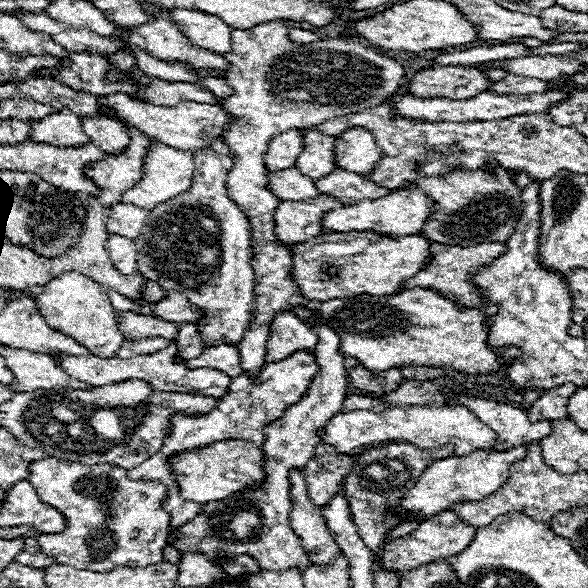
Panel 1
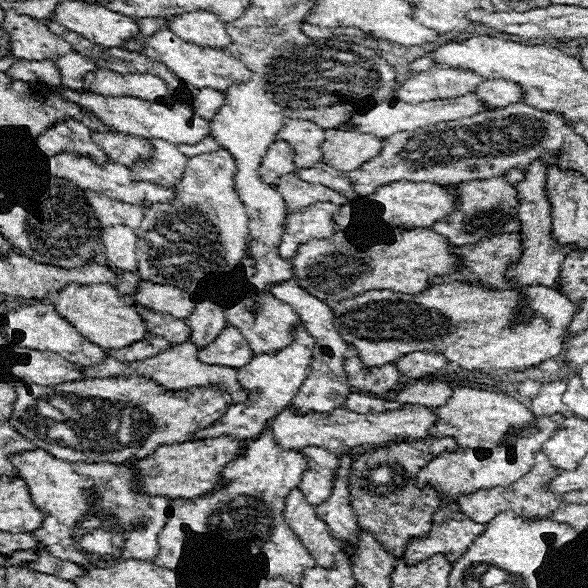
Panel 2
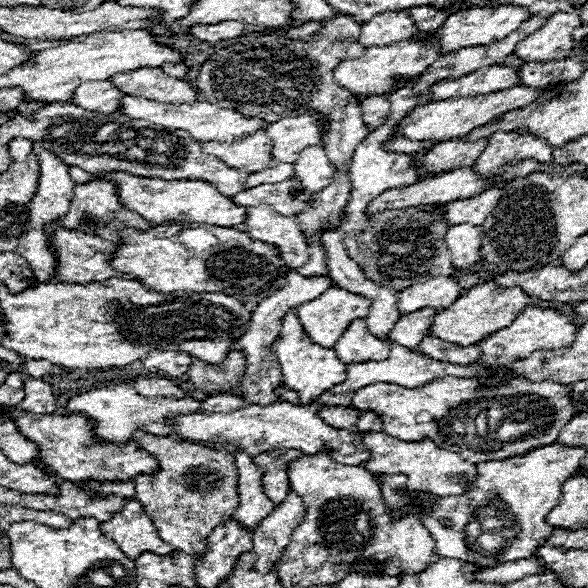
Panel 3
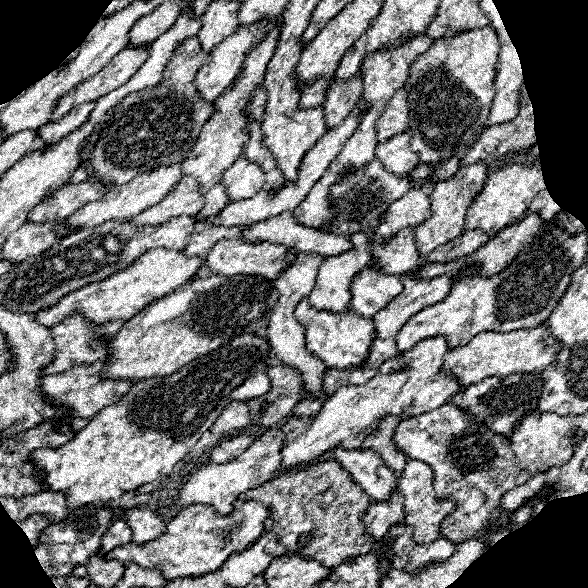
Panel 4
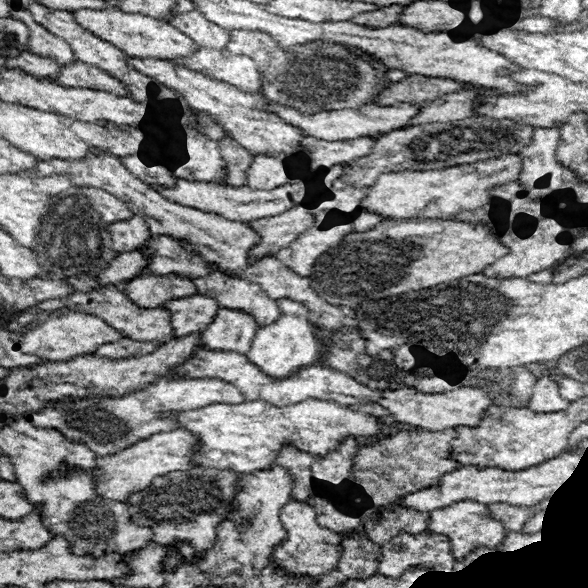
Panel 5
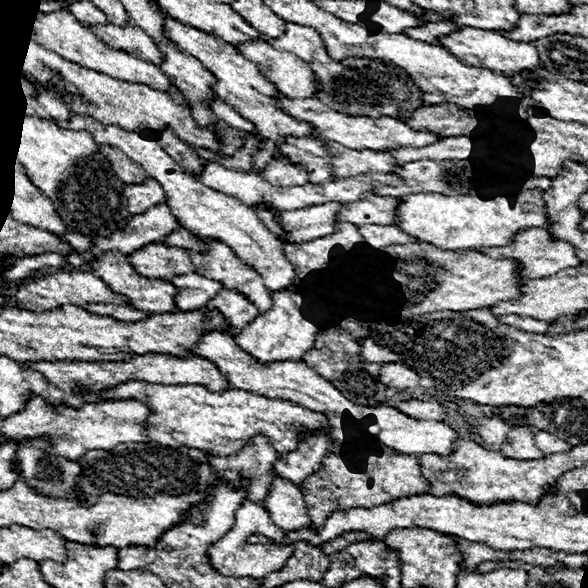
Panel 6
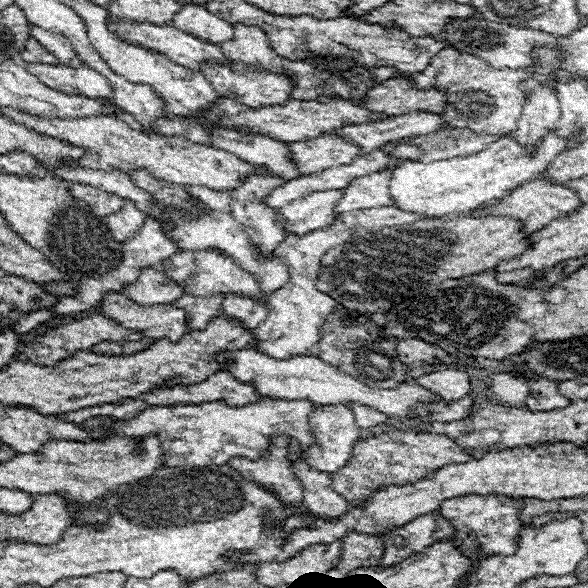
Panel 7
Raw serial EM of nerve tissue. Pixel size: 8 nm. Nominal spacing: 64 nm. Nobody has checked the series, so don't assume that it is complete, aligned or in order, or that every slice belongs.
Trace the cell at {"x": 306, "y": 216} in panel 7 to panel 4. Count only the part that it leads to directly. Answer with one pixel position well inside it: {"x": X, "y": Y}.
{"x": 285, "y": 230}

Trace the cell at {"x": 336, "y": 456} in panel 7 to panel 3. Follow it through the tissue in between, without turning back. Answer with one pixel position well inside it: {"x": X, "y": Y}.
{"x": 253, "y": 506}

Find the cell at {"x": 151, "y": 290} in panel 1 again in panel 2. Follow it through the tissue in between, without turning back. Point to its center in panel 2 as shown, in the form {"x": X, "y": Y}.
{"x": 129, "y": 282}

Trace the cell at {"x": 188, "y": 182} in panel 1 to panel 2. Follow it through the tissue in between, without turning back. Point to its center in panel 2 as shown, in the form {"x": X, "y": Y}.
{"x": 168, "y": 165}

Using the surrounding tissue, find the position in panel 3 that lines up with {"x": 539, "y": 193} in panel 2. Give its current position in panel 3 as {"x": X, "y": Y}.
{"x": 48, "y": 193}

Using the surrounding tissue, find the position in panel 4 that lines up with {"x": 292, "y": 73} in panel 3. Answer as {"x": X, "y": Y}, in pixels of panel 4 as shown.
{"x": 165, "y": 114}

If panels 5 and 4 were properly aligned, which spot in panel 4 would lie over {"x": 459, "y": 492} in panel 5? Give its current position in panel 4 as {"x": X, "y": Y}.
{"x": 272, "y": 551}

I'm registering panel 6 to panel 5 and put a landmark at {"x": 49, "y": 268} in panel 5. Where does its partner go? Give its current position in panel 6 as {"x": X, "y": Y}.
{"x": 59, "y": 220}

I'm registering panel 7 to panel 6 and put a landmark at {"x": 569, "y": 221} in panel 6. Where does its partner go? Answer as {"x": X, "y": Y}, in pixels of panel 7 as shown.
{"x": 549, "y": 167}

